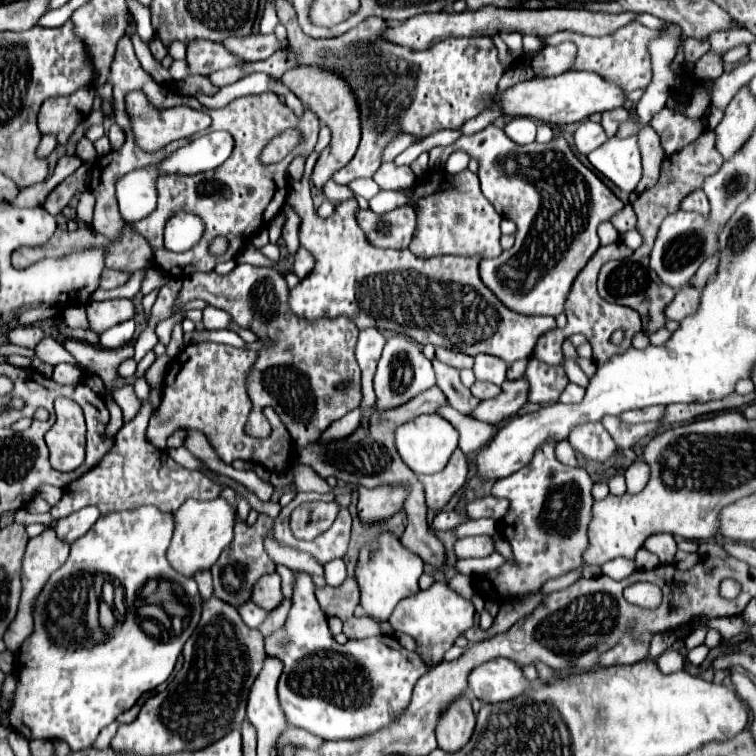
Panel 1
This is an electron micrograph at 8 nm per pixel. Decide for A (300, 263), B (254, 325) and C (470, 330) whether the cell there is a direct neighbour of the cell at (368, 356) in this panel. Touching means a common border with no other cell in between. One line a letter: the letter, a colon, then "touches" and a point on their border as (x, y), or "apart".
A: apart
B: touches (359, 368)
C: touches (372, 326)

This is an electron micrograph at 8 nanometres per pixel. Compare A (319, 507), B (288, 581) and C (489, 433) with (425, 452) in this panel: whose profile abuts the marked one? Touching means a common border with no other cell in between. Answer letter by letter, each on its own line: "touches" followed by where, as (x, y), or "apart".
A: apart
B: apart
C: touches (452, 425)

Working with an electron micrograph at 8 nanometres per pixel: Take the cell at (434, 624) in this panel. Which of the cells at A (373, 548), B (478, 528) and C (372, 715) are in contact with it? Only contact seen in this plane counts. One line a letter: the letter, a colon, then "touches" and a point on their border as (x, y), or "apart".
A: touches (399, 601)
B: apart
C: touches (423, 659)

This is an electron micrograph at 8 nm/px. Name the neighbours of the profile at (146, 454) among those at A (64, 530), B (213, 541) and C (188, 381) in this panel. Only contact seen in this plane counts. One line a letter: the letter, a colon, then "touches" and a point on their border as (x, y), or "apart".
A: touches (79, 509)
B: touches (196, 499)
C: touches (155, 445)

